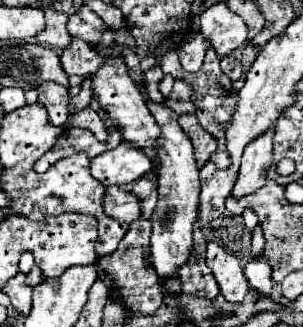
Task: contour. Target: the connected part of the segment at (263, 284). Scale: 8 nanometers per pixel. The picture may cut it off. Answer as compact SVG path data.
M261 256L257 260L249 260L245 266L245 278L249 280L251 290L259 292L261 296L269 296L273 288L273 278L271 278L271 266L267 266L267 260Z

